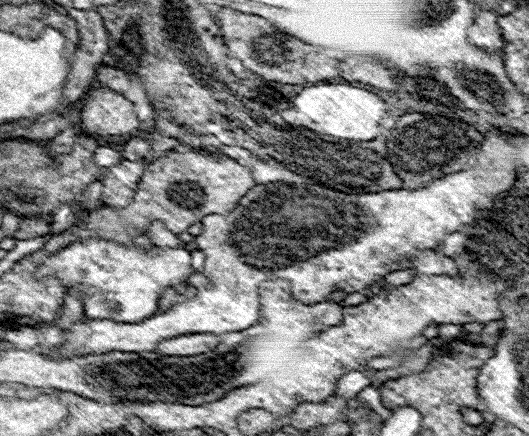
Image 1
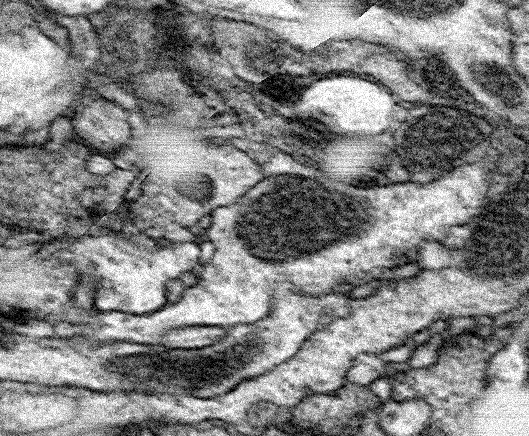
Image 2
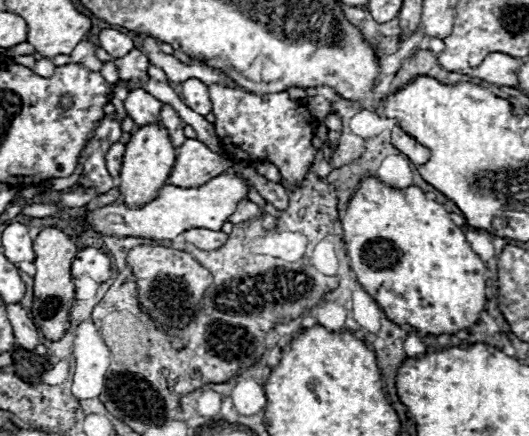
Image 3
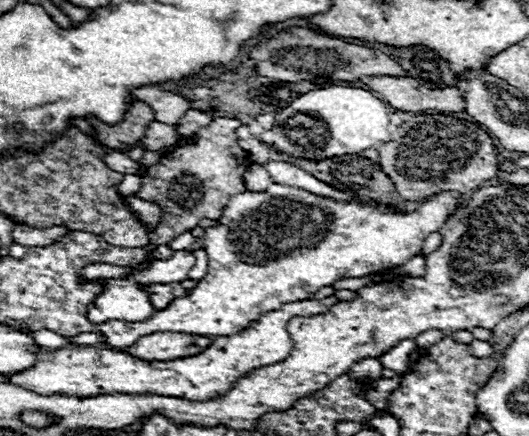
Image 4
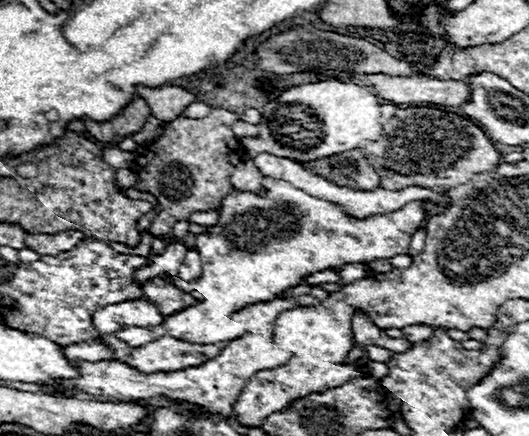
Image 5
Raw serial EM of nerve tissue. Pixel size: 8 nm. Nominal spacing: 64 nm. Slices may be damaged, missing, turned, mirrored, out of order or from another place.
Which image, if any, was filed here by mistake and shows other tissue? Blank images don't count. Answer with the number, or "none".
3

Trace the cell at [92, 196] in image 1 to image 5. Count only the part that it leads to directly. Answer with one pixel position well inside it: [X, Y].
[125, 178]

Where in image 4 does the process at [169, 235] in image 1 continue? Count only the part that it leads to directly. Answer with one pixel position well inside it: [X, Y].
[182, 243]

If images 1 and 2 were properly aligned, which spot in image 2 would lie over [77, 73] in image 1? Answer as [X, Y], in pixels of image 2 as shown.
[68, 80]

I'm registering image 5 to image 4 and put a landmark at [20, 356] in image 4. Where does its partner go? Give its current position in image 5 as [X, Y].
[30, 363]

